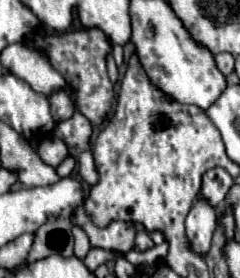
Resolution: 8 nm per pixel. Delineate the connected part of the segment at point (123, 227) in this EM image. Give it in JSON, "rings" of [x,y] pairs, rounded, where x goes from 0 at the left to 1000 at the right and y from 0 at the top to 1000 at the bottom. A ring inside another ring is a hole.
{"rings":[[[333,741],[300,770],[300,806],[333,813],[367,842],[383,892],[458,899],[458,906],[483,906],[483,914],[525,914],[525,906],[542,906],[558,892],[567,820],[558,820],[550,799],[467,791],[442,820],[417,820],[417,813],[400,813],[383,799],[383,784]]]}

